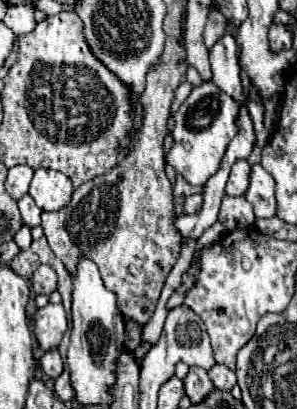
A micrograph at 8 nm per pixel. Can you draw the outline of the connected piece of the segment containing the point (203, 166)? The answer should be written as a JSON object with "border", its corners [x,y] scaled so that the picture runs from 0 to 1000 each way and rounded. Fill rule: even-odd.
{"border":[[[680,200],[646,230],[606,254],[586,279],[586,313],[572,318],[586,352],[559,381],[559,396],[620,430],[620,440],[646,455],[687,455],[694,440],[727,425],[741,411],[747,377],[768,347],[788,337],[795,318],[795,249],[747,230],[721,200]]]}

